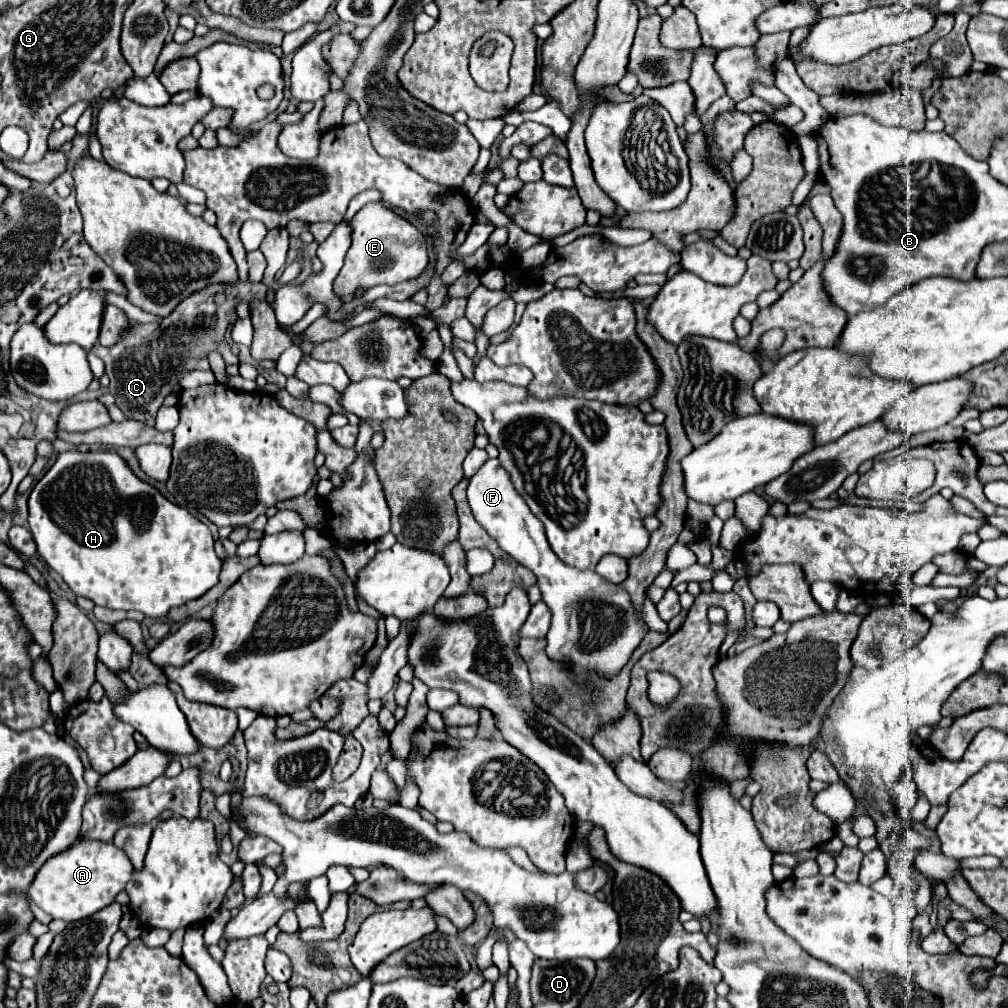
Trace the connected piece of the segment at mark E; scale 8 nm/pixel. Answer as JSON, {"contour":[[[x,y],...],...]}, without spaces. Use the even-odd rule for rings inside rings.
{"contour":[[[382,202],[366,204],[352,218],[350,228],[352,228],[352,244],[346,252],[342,270],[334,280],[334,292],[338,296],[354,296],[356,290],[368,290],[378,284],[392,286],[398,282],[406,282],[420,276],[428,266],[426,236],[406,218],[386,208]]]}

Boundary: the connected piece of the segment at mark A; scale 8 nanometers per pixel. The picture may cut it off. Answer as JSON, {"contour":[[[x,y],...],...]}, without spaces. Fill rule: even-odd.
{"contour":[[[78,840],[70,850],[56,854],[56,858],[50,858],[50,862],[42,866],[38,878],[30,884],[28,894],[52,918],[76,922],[112,904],[116,894],[122,892],[132,878],[132,872],[134,868],[126,854],[122,854],[112,842]]]}

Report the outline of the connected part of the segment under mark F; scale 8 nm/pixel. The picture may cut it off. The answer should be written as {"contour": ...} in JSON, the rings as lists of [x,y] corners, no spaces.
{"contour":[[[488,460],[472,476],[470,486],[468,486],[468,502],[472,506],[474,518],[484,526],[484,530],[488,530],[488,534],[492,538],[496,538],[500,548],[506,554],[510,554],[518,564],[532,570],[534,576],[538,578],[538,588],[542,592],[542,600],[552,610],[552,626],[548,632],[548,648],[546,648],[550,658],[554,658],[558,662],[566,662],[566,666],[570,666],[570,670],[574,670],[574,680],[584,686],[588,684],[586,672],[598,674],[598,678],[606,678],[606,680],[614,678],[622,670],[622,666],[628,662],[628,658],[632,656],[632,652],[636,650],[636,646],[640,644],[644,634],[648,632],[648,626],[644,624],[644,620],[636,616],[626,590],[622,590],[622,586],[618,586],[618,584],[610,584],[610,582],[602,580],[594,570],[578,570],[578,568],[566,566],[552,552],[552,548],[548,546],[542,522],[530,512],[526,502],[522,500],[522,496],[514,490],[510,476],[506,474],[506,470],[502,468],[502,464],[498,460]]]}

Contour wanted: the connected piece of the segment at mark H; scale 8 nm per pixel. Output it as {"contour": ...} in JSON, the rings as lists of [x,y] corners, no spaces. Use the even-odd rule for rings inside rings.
{"contour":[[[68,450],[68,452],[60,452],[56,456],[56,462],[50,466],[50,470],[34,484],[30,498],[28,498],[28,524],[30,524],[30,532],[34,534],[34,542],[38,546],[40,556],[48,562],[50,568],[54,568],[64,582],[72,588],[72,592],[76,596],[84,596],[90,598],[96,606],[104,606],[104,608],[112,608],[112,610],[134,610],[134,608],[144,608],[140,610],[144,616],[150,618],[166,618],[168,610],[174,606],[182,606],[190,600],[200,598],[202,594],[206,594],[212,586],[218,584],[218,574],[220,574],[220,566],[222,562],[218,560],[218,556],[214,554],[214,538],[208,530],[206,524],[202,524],[196,516],[192,516],[186,508],[172,504],[170,500],[166,500],[154,486],[142,482],[126,464],[126,460],[114,452],[114,450],[90,450],[90,452],[78,452],[78,450]]]}

